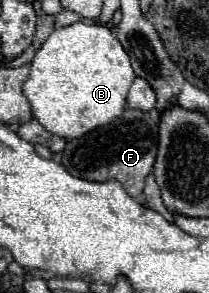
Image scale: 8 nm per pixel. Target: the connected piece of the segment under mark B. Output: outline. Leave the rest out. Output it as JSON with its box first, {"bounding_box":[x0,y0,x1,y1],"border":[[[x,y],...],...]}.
{"bounding_box":[22,22,134,140],"border":[[[76,22],[72,26],[54,28],[46,38],[30,62],[30,76],[22,90],[34,118],[48,132],[70,140],[116,120],[126,108],[128,88],[134,78],[130,56],[108,26]]]}

